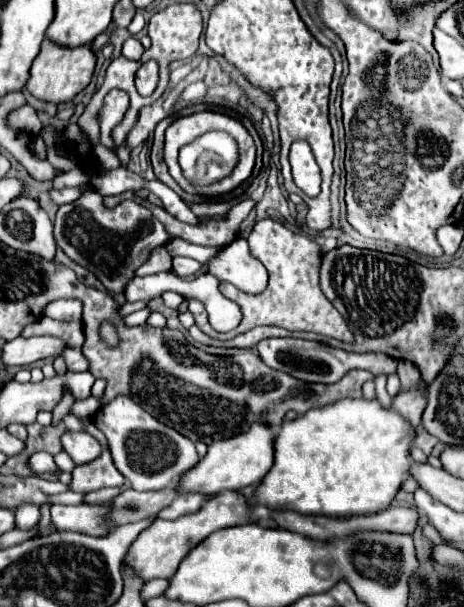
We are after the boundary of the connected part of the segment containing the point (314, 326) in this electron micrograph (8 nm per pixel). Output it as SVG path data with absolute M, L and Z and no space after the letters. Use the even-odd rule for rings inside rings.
M273 219L257 221L251 235L247 237L247 241L249 241L251 253L261 259L261 263L265 265L265 269L269 273L267 289L259 295L247 295L229 283L219 285L219 291L227 299L237 301L237 305L243 311L243 321L239 323L237 329L233 329L229 333L217 333L207 321L205 305L197 299L189 299L189 311L195 315L195 323L201 331L205 331L213 339L227 341L227 339L233 339L233 337L237 337L253 327L259 327L259 325L277 325L277 327L285 327L289 331L311 331L311 333L341 339L347 343L353 341L353 333L349 331L345 319L331 305L331 301L325 299L325 295L319 287L321 249L317 243L313 243L311 239L301 237L297 233L291 233L289 229L285 229L281 223L277 223Z

